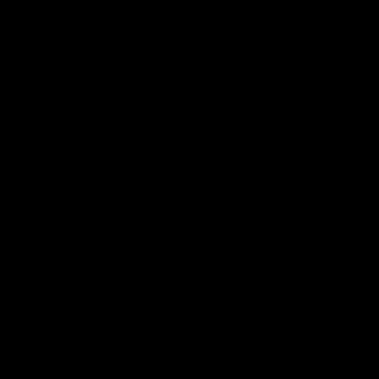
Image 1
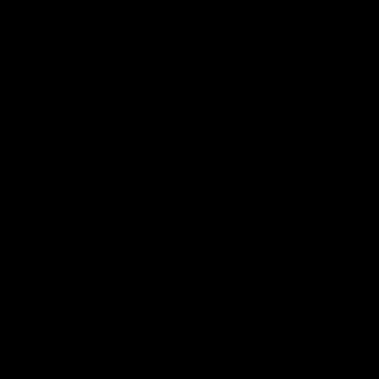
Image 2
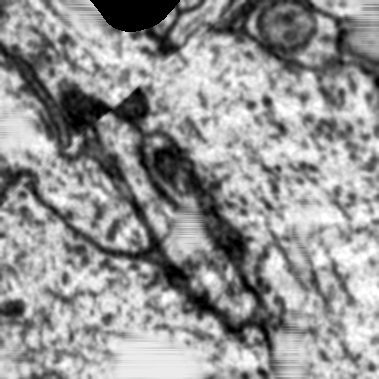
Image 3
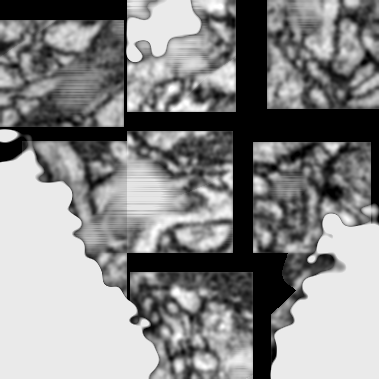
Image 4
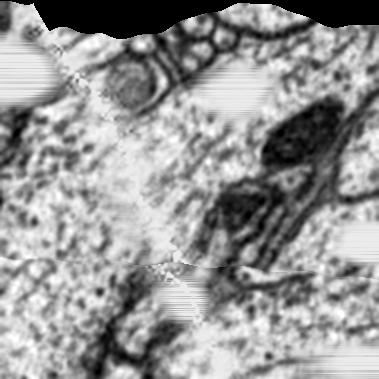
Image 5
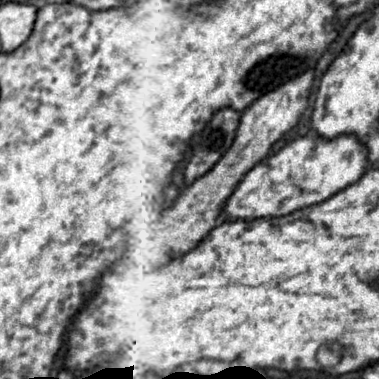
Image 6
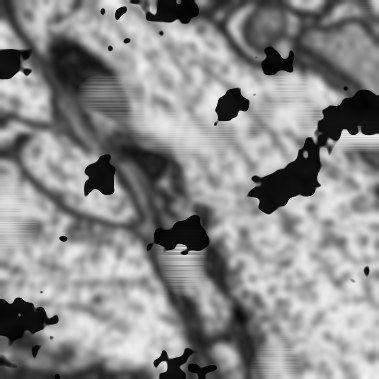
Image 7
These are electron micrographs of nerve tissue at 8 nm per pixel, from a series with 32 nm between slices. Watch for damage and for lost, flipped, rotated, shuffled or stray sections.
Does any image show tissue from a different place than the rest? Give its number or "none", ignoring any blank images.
4

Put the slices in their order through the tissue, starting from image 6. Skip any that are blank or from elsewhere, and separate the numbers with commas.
6, 3, 5, 7

